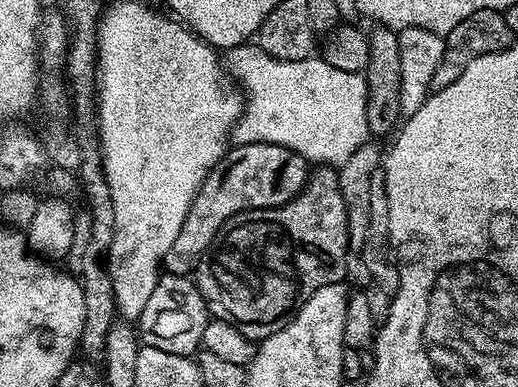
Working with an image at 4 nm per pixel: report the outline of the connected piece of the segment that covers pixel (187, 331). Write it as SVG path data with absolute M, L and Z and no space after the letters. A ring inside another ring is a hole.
M161 273L154 284L154 292L150 292L150 300L146 300L146 308L138 312L138 337L143 345L187 356L201 349L203 332L210 321L210 307L201 287L196 287L192 280L183 274Z

